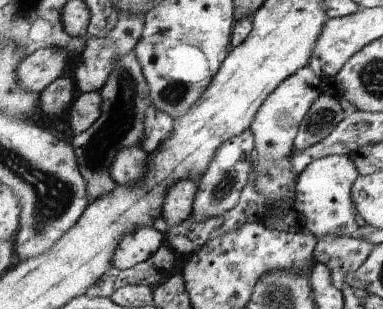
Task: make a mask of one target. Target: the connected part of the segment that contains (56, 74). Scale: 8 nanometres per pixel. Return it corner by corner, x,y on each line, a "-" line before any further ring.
58,48
37,50
32,55
25,57
20,66
18,66
18,82
22,84
24,90
38,94
38,92
48,88
57,78
64,76
64,70
66,70
69,57
68,51

